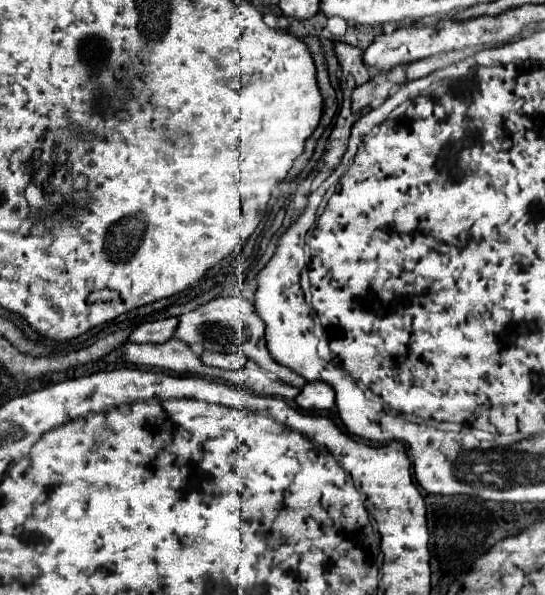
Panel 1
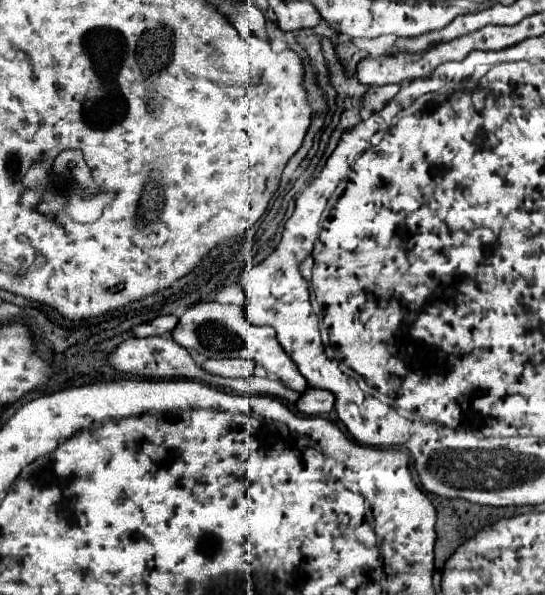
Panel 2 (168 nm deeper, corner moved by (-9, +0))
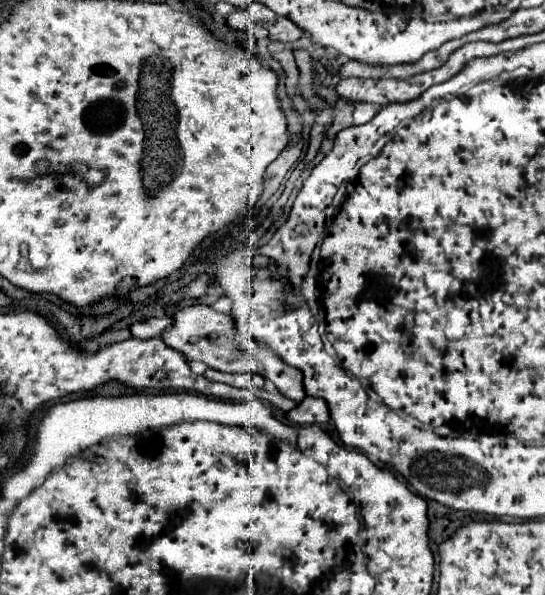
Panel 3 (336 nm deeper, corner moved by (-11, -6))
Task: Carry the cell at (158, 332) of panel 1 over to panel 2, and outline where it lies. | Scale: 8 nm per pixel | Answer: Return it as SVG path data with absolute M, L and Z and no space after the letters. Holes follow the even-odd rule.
M170 314L170 316L158 316L158 318L154 318L154 320L148 322L148 324L134 326L132 332L134 332L134 336L138 336L138 338L164 336L164 334L170 334L176 324L178 324L178 318L172 316L172 314Z

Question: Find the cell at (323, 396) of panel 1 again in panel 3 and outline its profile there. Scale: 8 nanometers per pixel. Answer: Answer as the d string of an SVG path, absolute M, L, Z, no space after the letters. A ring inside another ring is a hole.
M304 398L294 410L286 414L286 418L294 424L314 424L314 422L328 422L330 414L326 408L326 402L322 398Z

